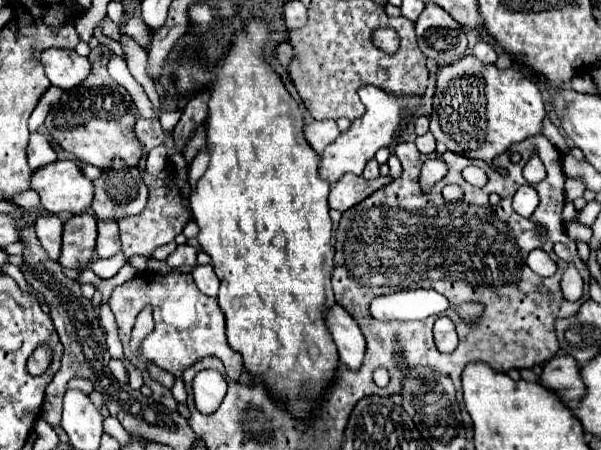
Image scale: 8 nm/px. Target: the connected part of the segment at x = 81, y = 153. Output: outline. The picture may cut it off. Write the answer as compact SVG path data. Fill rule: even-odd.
M98 45L96 49L91 50L88 58L92 71L88 79L84 79L80 87L64 91L60 105L52 109L52 115L46 121L50 135L54 137L54 141L60 143L62 149L70 151L82 163L96 165L100 169L110 169L114 157L120 157L128 167L138 165L142 157L142 143L134 133L136 117L132 109L132 97L122 85L112 81L112 77L106 71L110 55L112 51L104 45ZM58 113L60 125L56 123Z

